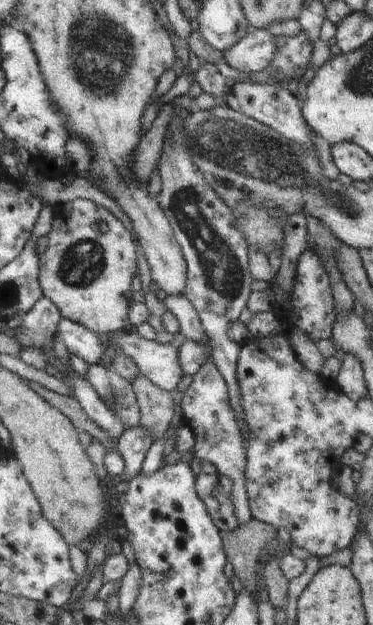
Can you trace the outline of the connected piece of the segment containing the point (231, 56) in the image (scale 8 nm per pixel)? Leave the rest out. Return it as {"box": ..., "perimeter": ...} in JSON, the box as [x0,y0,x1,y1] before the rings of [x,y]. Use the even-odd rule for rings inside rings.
{"box":[222,28,278,74],"perimeter":[[[262,28],[251,30],[236,45],[224,49],[222,57],[232,69],[250,74],[267,70],[270,61],[274,61],[274,53],[278,53],[276,37]]]}

